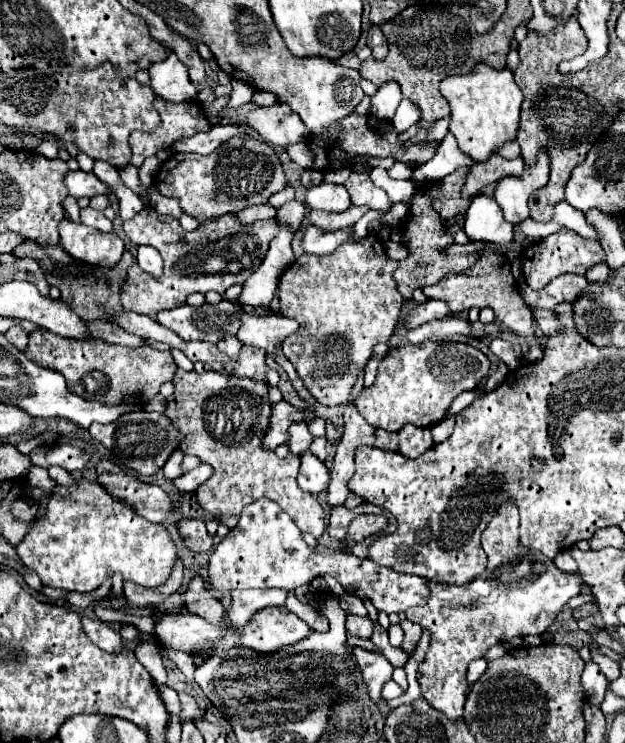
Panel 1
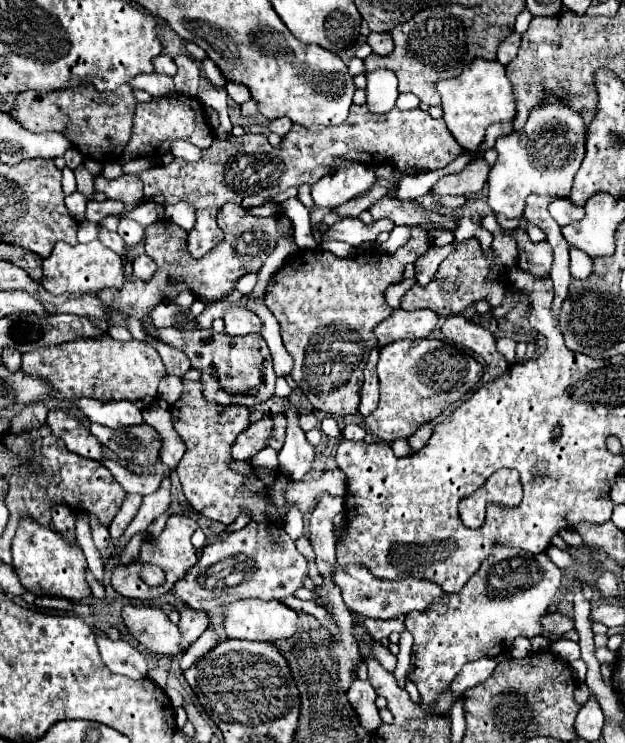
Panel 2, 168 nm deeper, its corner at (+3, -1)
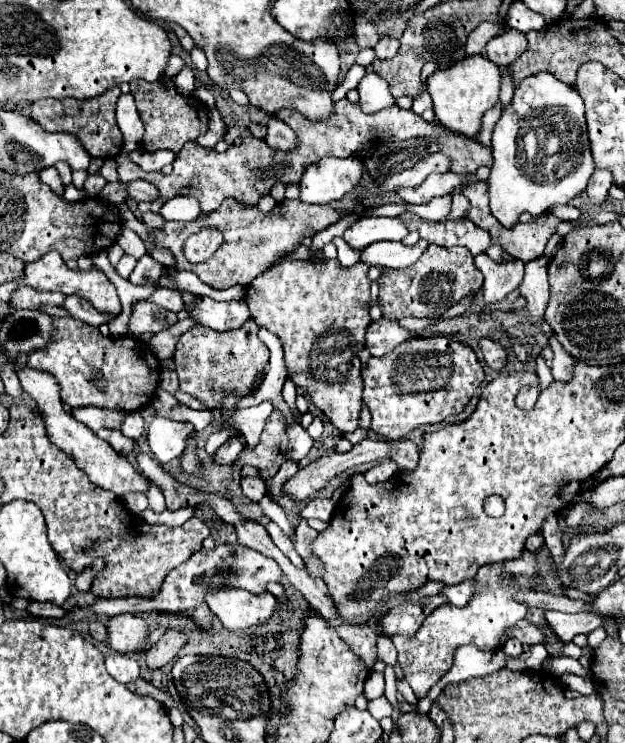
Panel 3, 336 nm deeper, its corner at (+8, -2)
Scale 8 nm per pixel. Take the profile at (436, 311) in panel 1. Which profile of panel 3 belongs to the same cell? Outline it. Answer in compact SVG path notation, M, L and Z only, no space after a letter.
M382 317L380 321L374 321L374 323L368 325L368 329L366 329L366 347L370 349L372 355L380 357L384 353L390 353L394 347L408 341L410 337L412 337L412 333L402 329L398 325L398 321Z

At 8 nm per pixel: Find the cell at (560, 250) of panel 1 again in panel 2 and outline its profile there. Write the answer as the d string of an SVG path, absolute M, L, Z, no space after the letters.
M517 232L517 266L525 272L531 272L539 278L549 278L551 264L553 264L553 250L549 248L549 242L543 240L539 244L533 244L525 232Z

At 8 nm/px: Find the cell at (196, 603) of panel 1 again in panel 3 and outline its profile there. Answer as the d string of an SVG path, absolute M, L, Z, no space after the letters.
M166 631L162 639L146 653L148 669L164 669L170 661L174 661L182 645L184 645L184 635L180 631Z

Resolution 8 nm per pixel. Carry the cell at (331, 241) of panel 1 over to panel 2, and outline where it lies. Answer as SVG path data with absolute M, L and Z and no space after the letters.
M345 218L339 220L337 224L333 224L327 232L321 232L319 246L329 242L329 240L341 240L341 242L351 244L351 246L359 246L361 242L375 240L379 232L391 232L393 226L395 224L387 218L375 220L373 224L363 224L359 218Z

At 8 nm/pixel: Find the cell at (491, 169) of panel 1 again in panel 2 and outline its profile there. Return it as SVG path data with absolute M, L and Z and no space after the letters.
M479 158L479 160L471 162L471 164L467 164L459 174L449 174L449 176L441 178L433 186L433 192L453 194L453 196L477 194L477 192L483 190L489 170L491 170L491 166L483 158Z

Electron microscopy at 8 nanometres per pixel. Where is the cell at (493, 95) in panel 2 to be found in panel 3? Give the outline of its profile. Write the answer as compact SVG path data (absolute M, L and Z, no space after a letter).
M470 55L456 65L436 71L428 77L428 91L434 101L436 119L450 131L464 137L474 137L480 131L482 115L498 101L500 91L500 67L484 55Z

